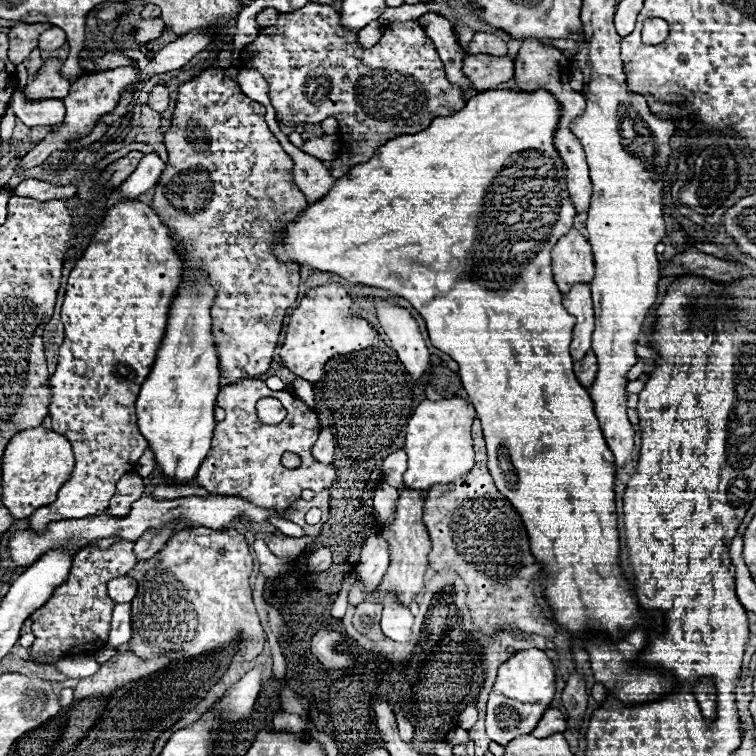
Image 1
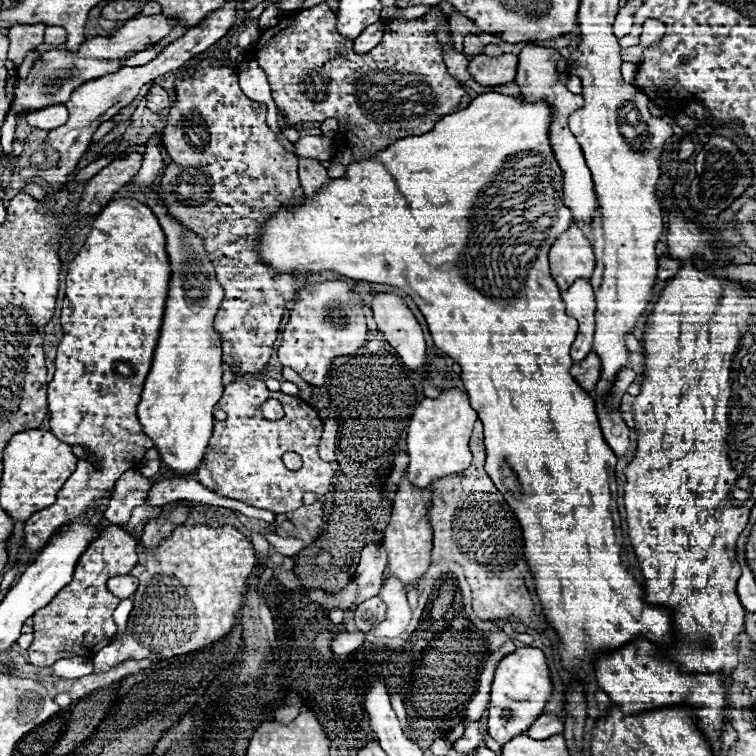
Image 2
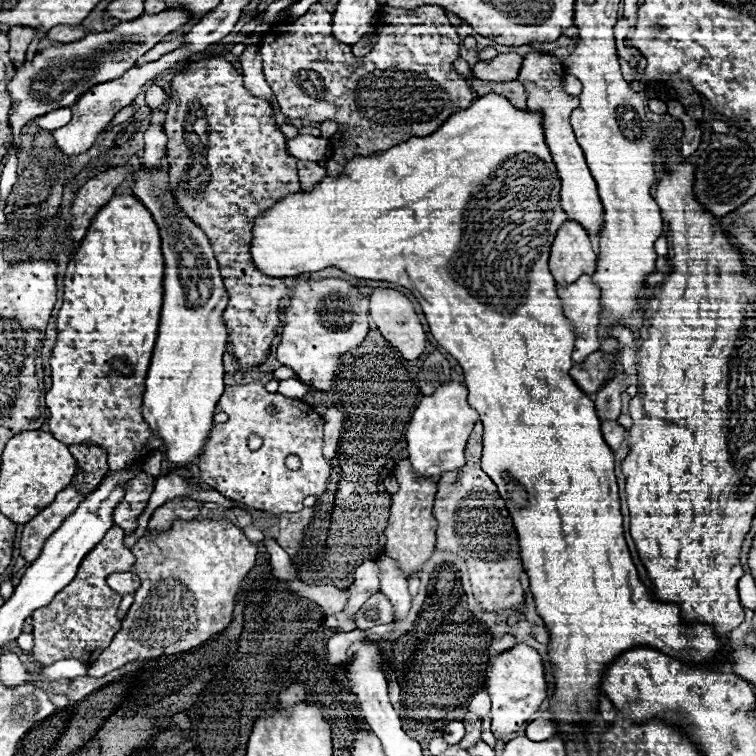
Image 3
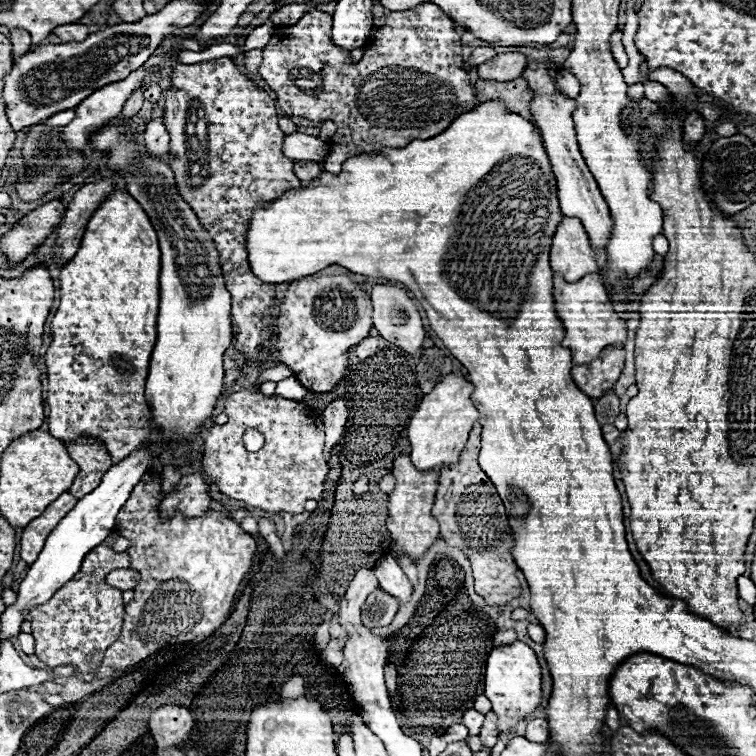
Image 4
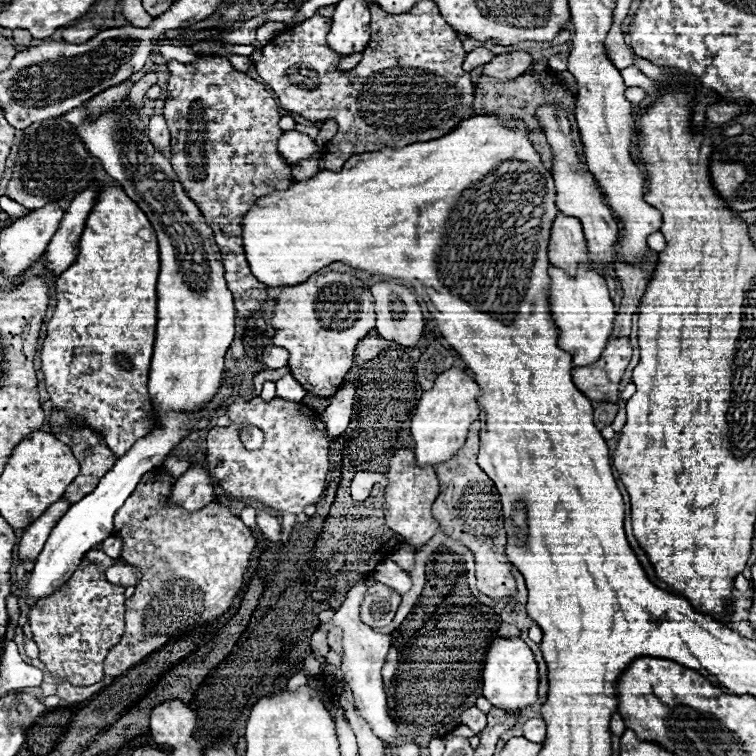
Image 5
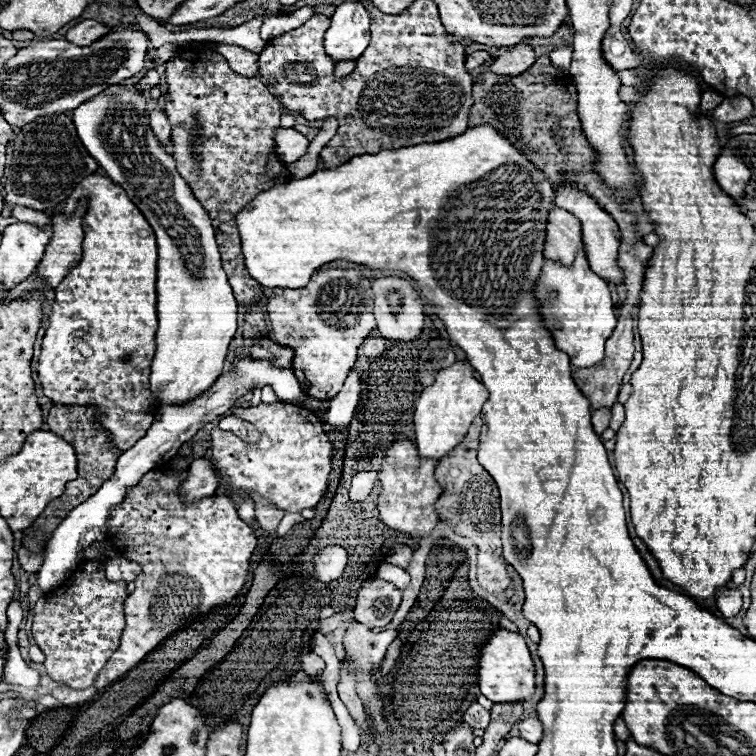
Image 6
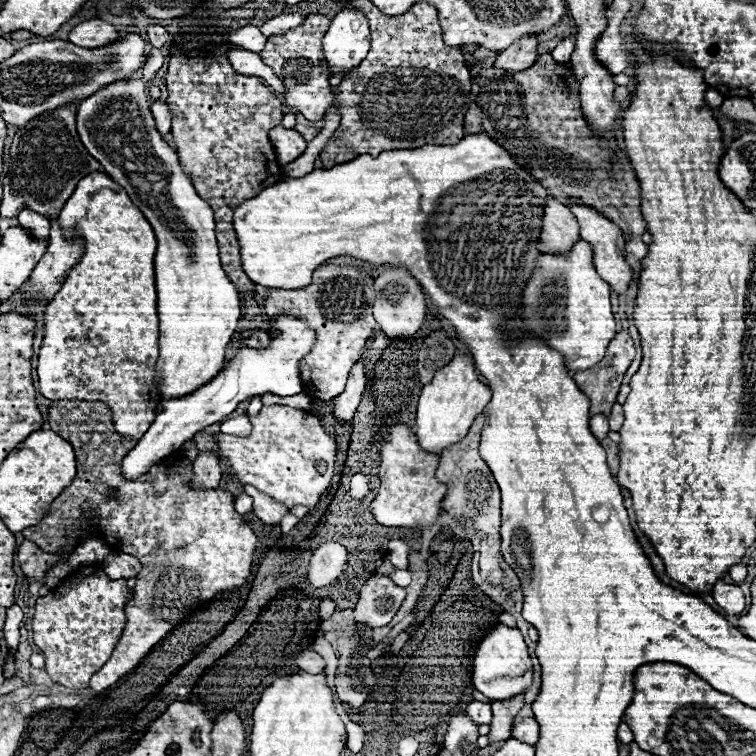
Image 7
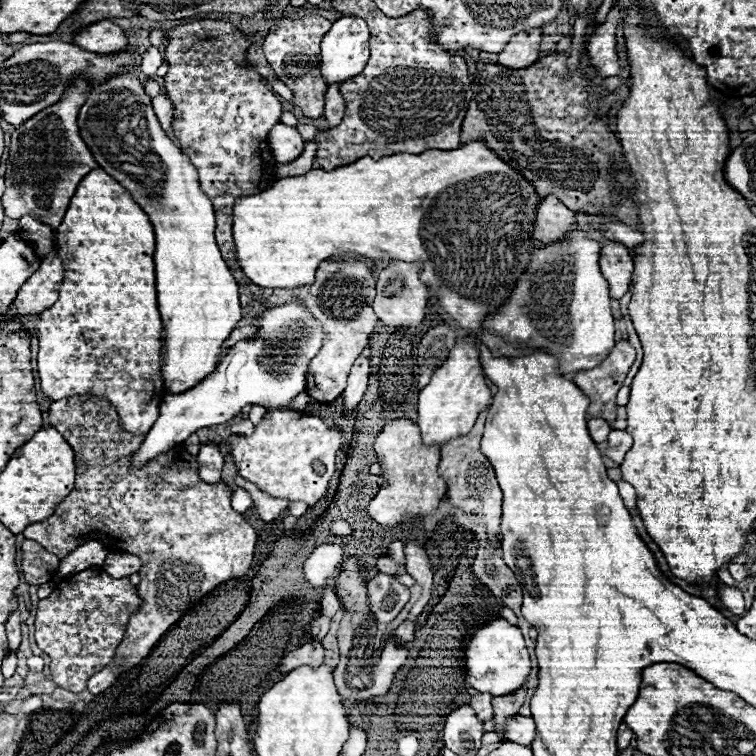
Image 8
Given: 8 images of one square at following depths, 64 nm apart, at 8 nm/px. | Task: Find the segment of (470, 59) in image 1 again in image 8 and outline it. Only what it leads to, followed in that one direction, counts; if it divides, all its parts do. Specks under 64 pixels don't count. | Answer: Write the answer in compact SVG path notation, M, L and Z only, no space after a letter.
M540 28L512 36L508 46L498 54L498 64L508 66L508 68L532 66L538 60L540 42L542 42L542 30Z

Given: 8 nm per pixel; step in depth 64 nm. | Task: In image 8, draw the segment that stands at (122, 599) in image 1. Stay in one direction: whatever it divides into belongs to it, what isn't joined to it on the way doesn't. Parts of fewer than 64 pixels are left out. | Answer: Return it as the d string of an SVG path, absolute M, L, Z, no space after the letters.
M114 552L104 560L104 570L112 576L112 578L126 578L132 576L140 570L142 562L138 556L134 554L126 554L126 552Z

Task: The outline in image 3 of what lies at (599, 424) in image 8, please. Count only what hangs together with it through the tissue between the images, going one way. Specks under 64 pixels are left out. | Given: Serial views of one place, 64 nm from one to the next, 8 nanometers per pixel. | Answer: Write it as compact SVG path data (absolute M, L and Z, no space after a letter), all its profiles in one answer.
M616 372L616 376L602 386L596 392L596 412L600 418L618 418L620 416L620 394L624 392L624 384L626 384L626 374L624 372Z

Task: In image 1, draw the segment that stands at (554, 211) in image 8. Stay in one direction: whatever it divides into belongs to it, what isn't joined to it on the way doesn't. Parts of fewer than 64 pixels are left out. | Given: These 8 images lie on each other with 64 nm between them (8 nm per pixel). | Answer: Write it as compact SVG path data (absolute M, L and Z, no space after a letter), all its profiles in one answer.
M572 228L552 248L554 280L562 292L568 292L574 284L590 284L594 278L594 258L588 240Z

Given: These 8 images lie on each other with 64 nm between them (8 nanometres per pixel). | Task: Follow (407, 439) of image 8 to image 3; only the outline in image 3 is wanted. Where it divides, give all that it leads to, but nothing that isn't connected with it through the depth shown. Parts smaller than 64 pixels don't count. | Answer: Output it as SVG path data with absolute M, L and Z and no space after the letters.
M400 460L396 464L396 478L400 484L400 490L392 494L392 506L390 506L390 518L386 526L386 554L396 562L396 566L402 570L402 574L408 578L422 570L426 560L432 556L432 546L436 542L436 520L432 516L432 504L436 496L436 482L418 478L412 472L412 466L408 460Z

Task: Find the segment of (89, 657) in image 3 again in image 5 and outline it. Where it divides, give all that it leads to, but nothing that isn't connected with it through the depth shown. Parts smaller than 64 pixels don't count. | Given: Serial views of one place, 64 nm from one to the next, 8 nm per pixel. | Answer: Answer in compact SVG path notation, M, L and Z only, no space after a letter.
M102 548L88 552L68 584L52 596L38 600L28 612L40 660L54 676L76 686L90 686L102 680L102 662L125 631L124 588L110 584L104 576L116 562L120 562L120 558L110 558Z

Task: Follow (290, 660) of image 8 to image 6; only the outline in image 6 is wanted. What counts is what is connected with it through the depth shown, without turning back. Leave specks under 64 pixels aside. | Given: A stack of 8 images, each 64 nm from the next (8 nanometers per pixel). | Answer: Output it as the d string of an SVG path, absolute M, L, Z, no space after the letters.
M312 652L302 658L302 670L304 670L308 676L318 676L318 674L322 674L324 666L326 666L324 660L322 660L320 656L312 654Z

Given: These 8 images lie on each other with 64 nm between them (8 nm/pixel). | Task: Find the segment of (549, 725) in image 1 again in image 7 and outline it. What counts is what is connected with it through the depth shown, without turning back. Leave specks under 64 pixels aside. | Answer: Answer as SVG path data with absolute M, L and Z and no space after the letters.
M518 718L512 726L512 738L518 738L526 744L536 744L538 742L538 722L534 718Z

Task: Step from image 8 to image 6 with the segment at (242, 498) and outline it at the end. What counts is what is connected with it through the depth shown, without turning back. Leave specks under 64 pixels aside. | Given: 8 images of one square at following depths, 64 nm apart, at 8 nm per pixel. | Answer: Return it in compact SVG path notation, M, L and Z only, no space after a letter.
M246 498L240 508L238 508L238 514L240 518L246 522L246 524L252 524L254 522L254 502L250 498Z

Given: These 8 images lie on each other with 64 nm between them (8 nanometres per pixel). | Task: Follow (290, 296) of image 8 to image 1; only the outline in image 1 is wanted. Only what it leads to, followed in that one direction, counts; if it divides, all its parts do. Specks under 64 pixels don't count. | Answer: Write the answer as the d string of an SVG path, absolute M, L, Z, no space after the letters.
M336 282L306 292L302 302L294 308L290 316L286 340L280 348L282 362L290 372L308 382L318 382L322 380L322 366L332 356L364 350L380 342L380 334L366 320L350 316L350 304L352 298L348 296L346 288Z

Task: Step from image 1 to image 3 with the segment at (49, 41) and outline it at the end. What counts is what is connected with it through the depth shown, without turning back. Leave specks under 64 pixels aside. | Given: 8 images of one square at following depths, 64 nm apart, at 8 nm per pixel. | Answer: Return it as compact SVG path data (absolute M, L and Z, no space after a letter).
M54 26L52 30L48 30L46 34L50 40L56 40L60 44L64 42L74 42L74 40L80 40L84 38L84 28L82 26Z

